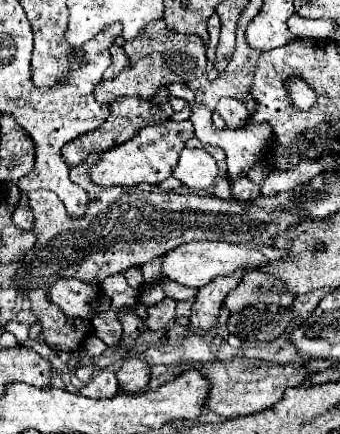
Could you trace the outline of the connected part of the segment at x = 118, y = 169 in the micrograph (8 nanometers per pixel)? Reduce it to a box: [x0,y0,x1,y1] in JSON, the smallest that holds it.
[90,119,194,187]

